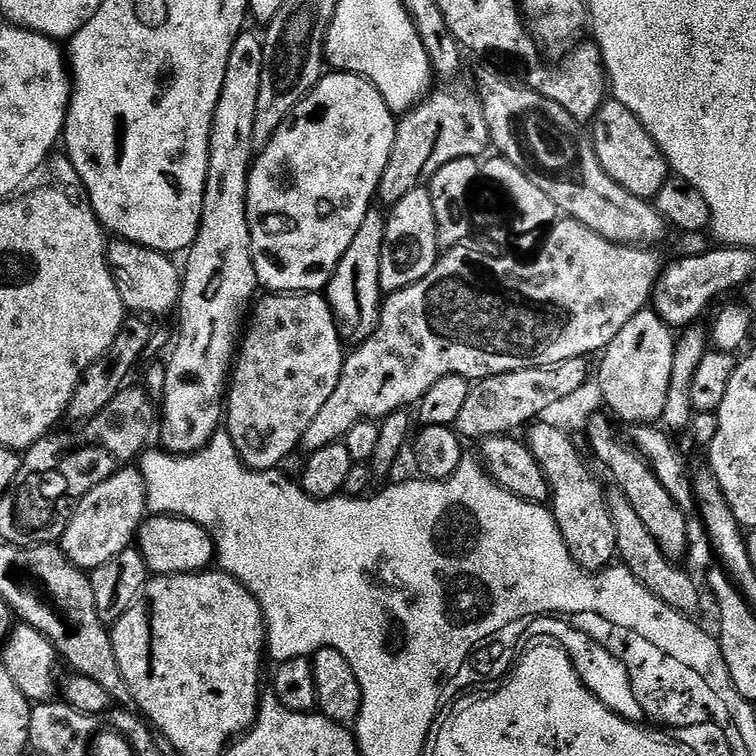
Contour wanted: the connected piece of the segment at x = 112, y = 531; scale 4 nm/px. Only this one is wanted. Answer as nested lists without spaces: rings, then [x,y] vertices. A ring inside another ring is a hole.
[[[125,466],[106,482],[88,489],[77,500],[80,501],[72,517],[67,517],[64,535],[60,537],[58,547],[75,568],[100,568],[129,548],[145,519],[144,479],[137,467]]]

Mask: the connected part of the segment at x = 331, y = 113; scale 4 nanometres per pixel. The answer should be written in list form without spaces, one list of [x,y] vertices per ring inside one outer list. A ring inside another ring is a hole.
[[[332,70],[327,74],[329,76],[321,75],[315,81],[311,91],[296,105],[296,111],[291,119],[281,124],[279,130],[268,139],[268,143],[259,149],[258,155],[251,161],[251,167],[248,169],[248,243],[252,250],[252,265],[256,271],[257,285],[261,289],[268,288],[264,290],[272,294],[287,294],[290,292],[323,293],[327,289],[338,262],[346,254],[350,242],[354,242],[354,234],[358,234],[363,219],[374,208],[374,201],[377,199],[380,190],[380,179],[390,162],[398,120],[386,106],[382,94],[378,94],[378,90],[369,80],[364,80],[360,76],[353,74],[353,72]]]

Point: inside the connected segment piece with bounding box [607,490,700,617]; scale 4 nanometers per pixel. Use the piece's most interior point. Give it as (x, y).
(636, 550)

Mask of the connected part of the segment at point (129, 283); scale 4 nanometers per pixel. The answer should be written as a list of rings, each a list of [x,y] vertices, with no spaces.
[[[119,238],[107,245],[108,269],[112,271],[118,294],[125,309],[140,318],[148,316],[168,316],[177,311],[180,303],[182,272],[172,265],[173,257],[153,248],[143,248],[141,244],[129,244]]]

